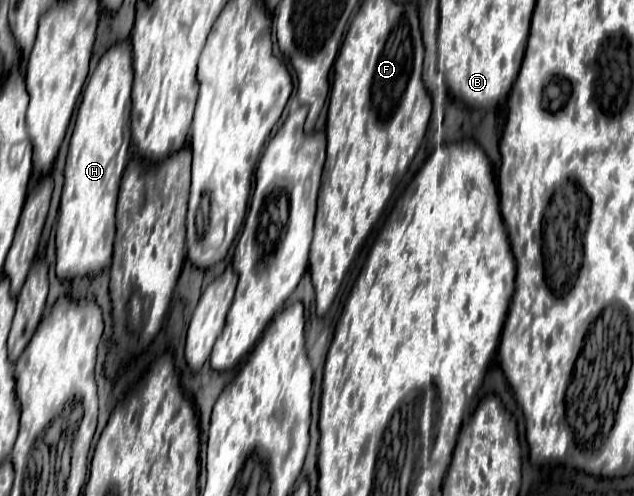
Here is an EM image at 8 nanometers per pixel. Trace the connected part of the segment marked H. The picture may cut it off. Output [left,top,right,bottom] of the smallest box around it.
[56,41,132,279]

